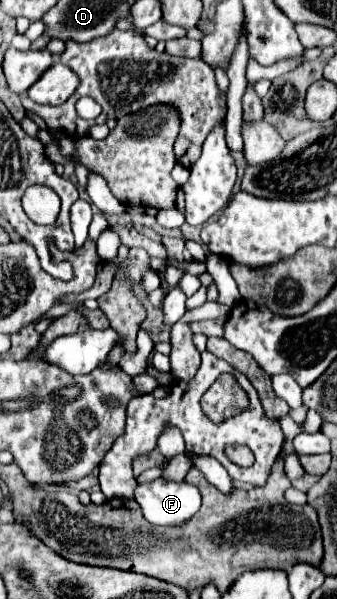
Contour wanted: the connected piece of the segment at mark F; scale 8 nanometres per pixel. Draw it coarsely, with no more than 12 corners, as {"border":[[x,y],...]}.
{"border":[[157,478],[133,498],[153,526],[183,526],[201,506],[195,484]]}

